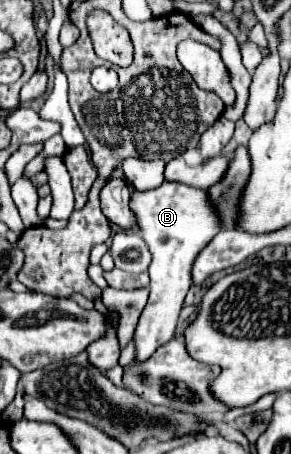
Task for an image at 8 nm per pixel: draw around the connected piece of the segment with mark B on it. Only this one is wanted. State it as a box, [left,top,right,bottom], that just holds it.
[130,181,220,361]

